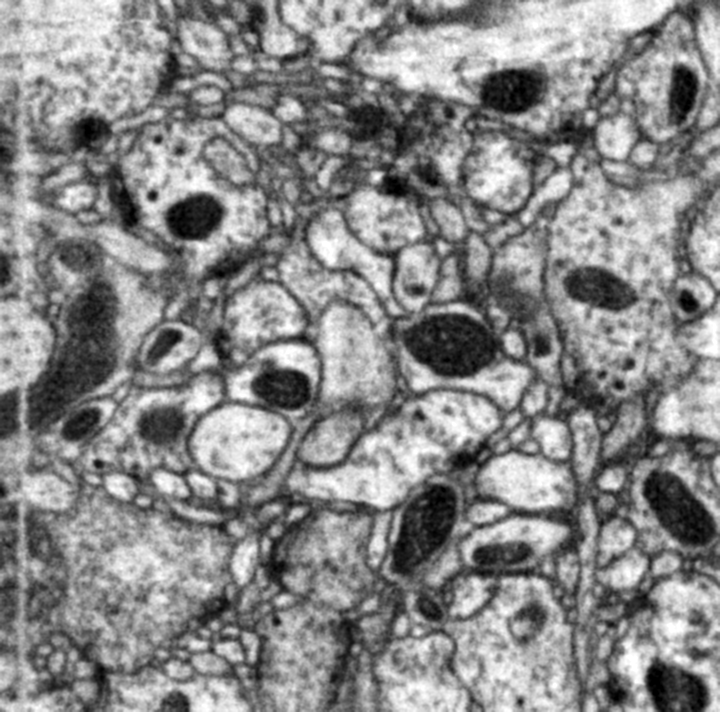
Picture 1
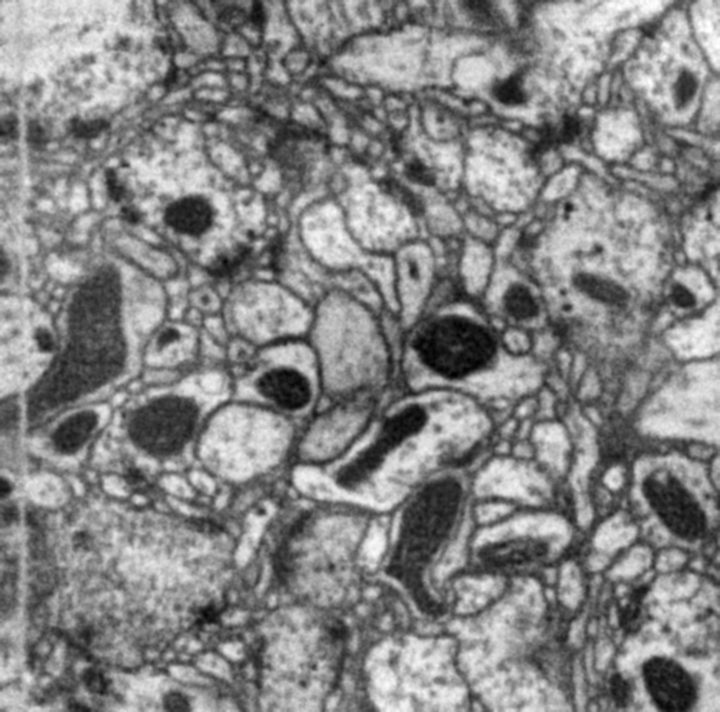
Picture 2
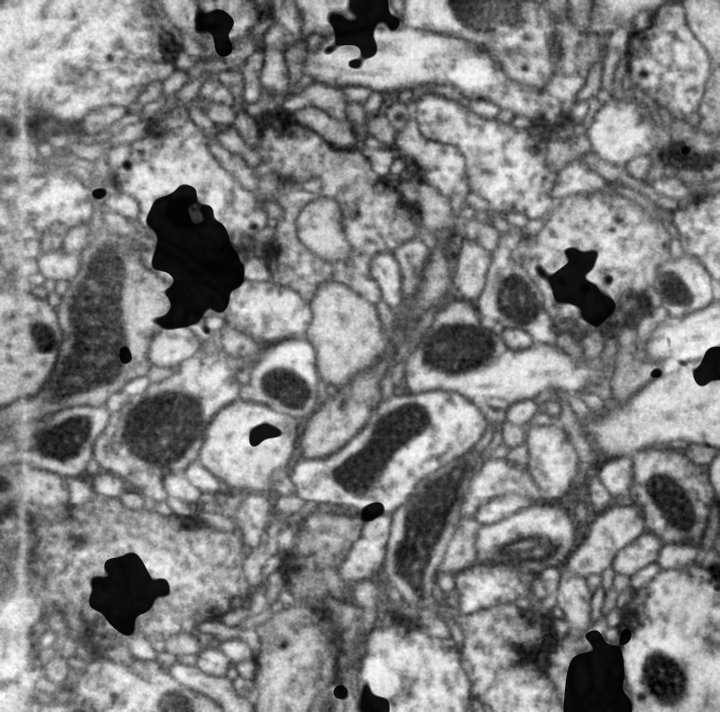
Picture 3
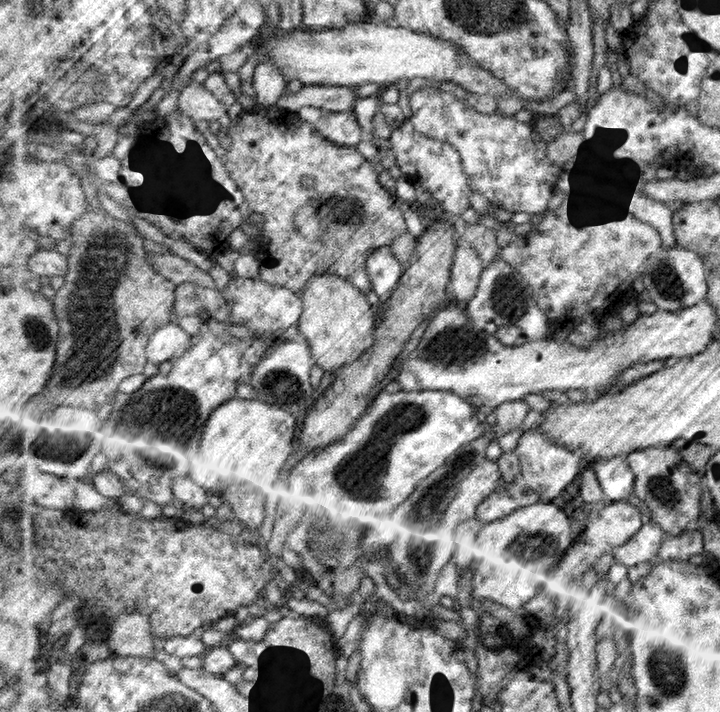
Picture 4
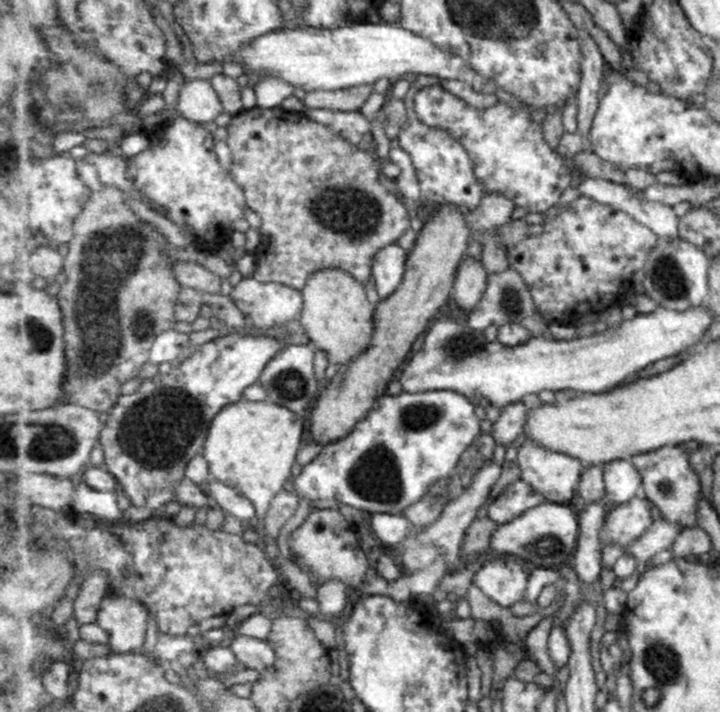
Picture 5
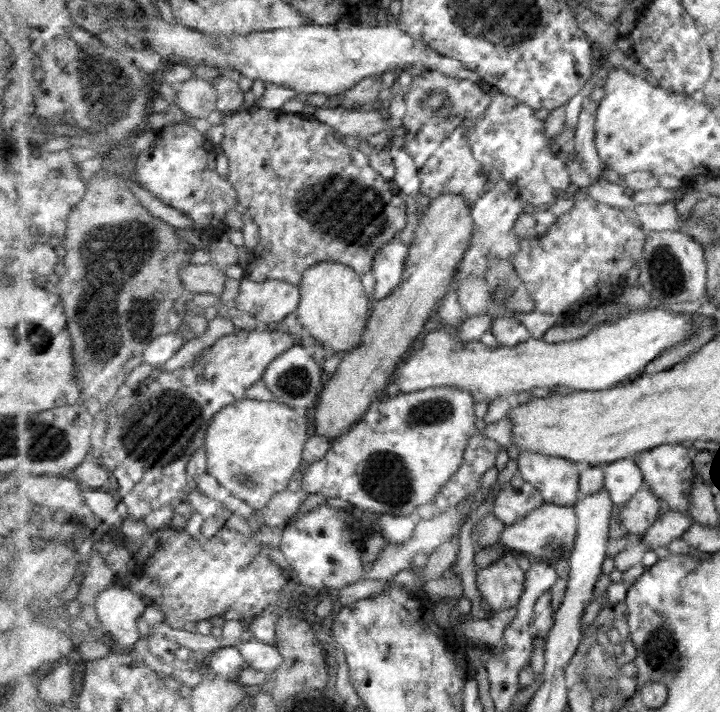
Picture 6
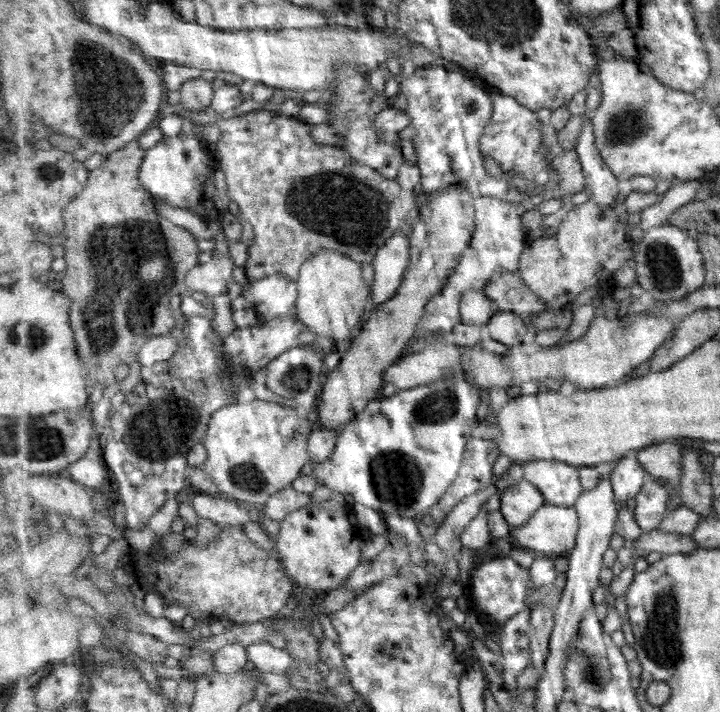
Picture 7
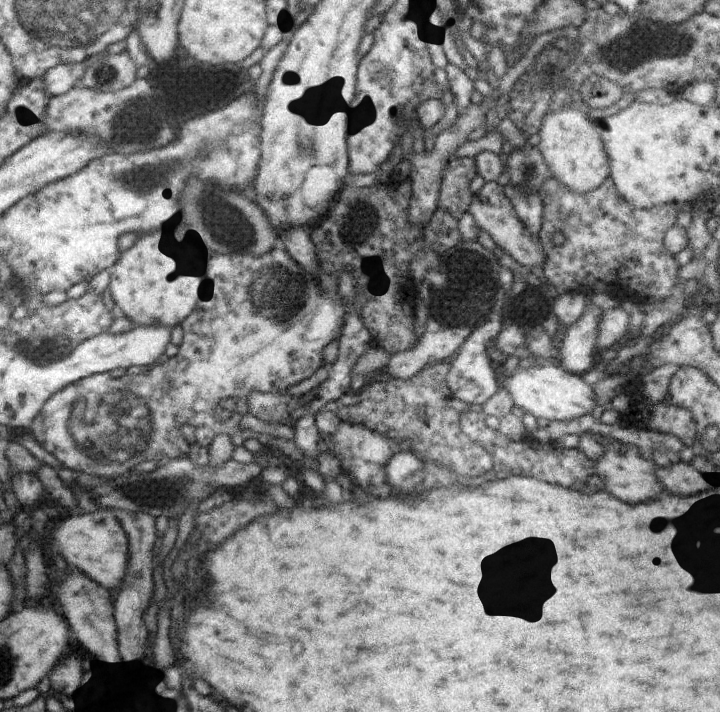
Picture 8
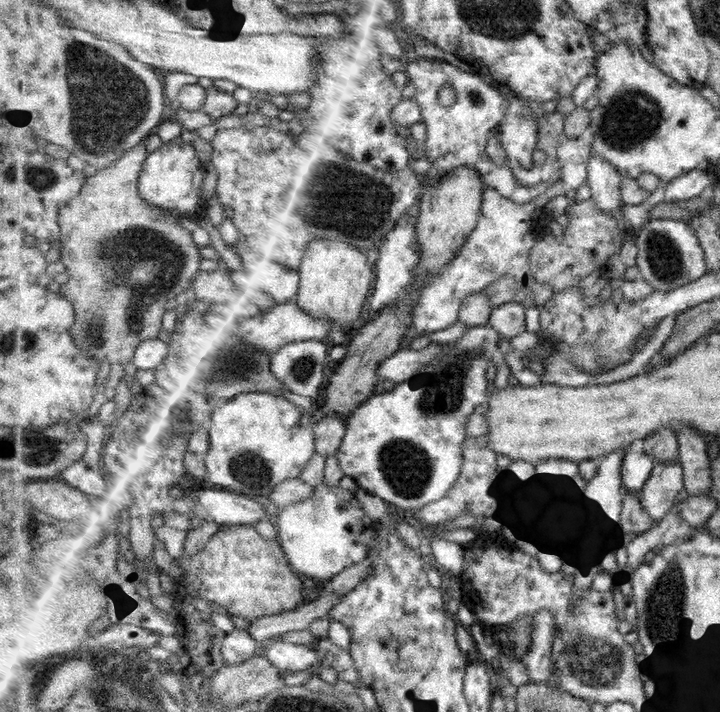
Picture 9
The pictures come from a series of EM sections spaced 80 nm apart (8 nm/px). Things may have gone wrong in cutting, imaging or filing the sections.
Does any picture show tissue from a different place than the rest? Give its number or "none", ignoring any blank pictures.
8

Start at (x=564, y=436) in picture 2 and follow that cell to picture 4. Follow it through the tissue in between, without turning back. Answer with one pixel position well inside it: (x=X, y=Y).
(x=549, y=467)

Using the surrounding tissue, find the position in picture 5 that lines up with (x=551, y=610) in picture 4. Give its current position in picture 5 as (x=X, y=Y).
(x=546, y=610)

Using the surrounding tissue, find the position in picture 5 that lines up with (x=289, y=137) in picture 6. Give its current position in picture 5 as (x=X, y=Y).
(x=289, y=137)

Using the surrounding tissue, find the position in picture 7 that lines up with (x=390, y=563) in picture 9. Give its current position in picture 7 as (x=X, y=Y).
(x=387, y=569)

